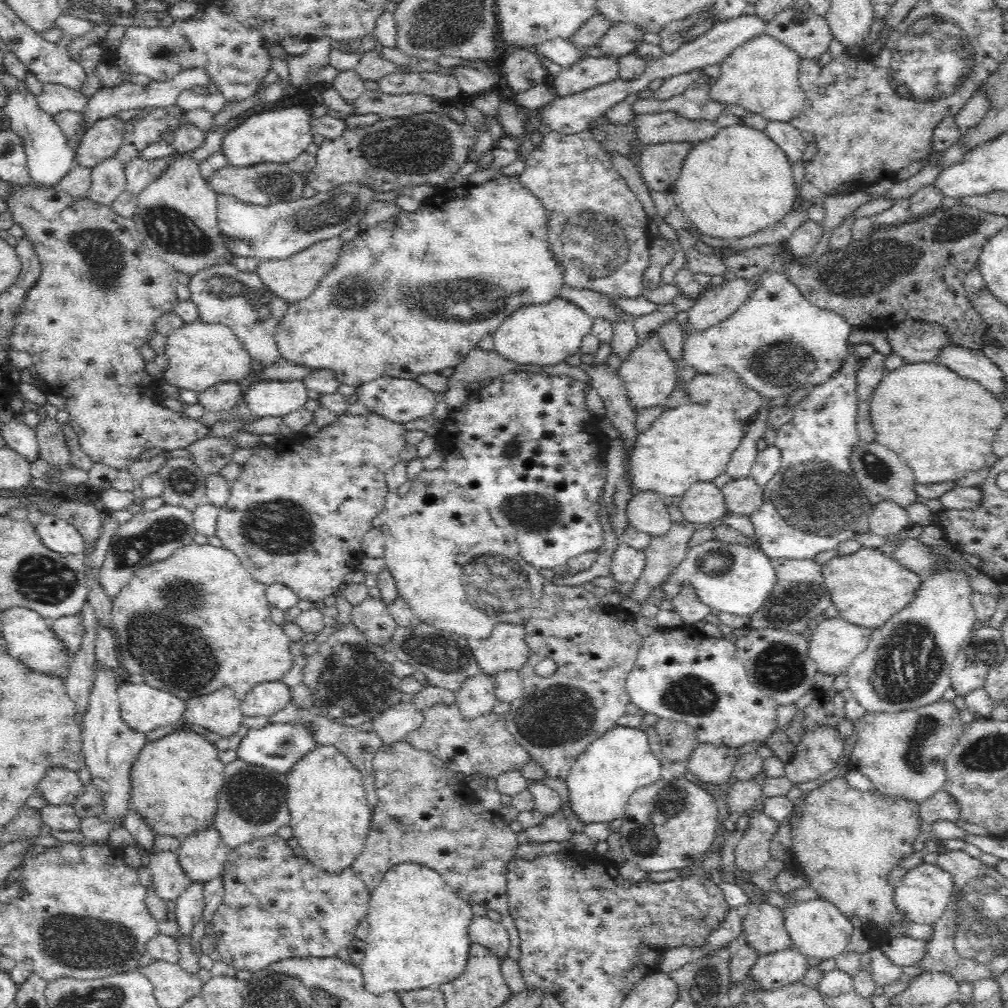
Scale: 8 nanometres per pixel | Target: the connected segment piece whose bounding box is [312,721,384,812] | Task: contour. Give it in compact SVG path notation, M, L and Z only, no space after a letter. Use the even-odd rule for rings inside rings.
M323 721L323 724L318 727L314 726L312 736L318 745L335 746L362 773L368 806L374 812L378 797L376 797L373 758L384 745L381 736L374 731L362 731L359 727L346 726L332 721Z

